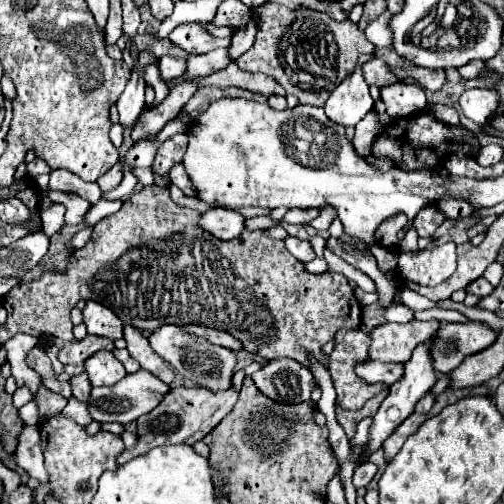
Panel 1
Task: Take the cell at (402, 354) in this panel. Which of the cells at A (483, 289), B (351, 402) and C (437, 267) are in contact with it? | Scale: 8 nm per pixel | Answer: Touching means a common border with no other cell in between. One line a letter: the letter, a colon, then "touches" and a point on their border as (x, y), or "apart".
A: apart
B: touches (369, 346)
C: apart

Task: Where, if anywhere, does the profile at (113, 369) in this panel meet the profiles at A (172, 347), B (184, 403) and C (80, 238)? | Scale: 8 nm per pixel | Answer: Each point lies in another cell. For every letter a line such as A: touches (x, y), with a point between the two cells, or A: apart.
A: apart
B: apart
C: apart

